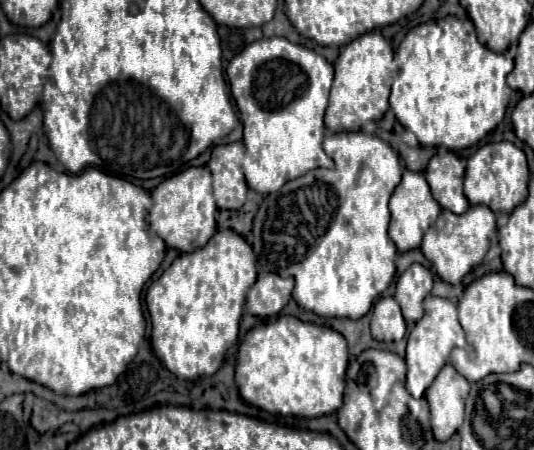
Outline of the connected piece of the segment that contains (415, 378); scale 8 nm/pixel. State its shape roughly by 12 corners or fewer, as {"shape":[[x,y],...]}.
{"shape":[[425,297],[407,337],[407,389],[423,397],[453,347],[457,305]]}

